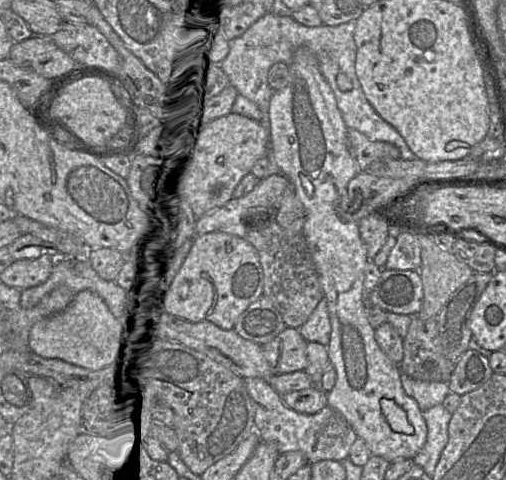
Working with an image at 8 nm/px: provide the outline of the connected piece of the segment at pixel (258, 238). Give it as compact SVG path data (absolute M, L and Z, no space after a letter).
M282 174L259 180L245 197L232 198L224 206L196 218L196 234L224 232L252 244L259 254L264 275L263 295L279 311L286 327L299 329L324 298L319 276L312 261L304 235L304 207L293 184Z

